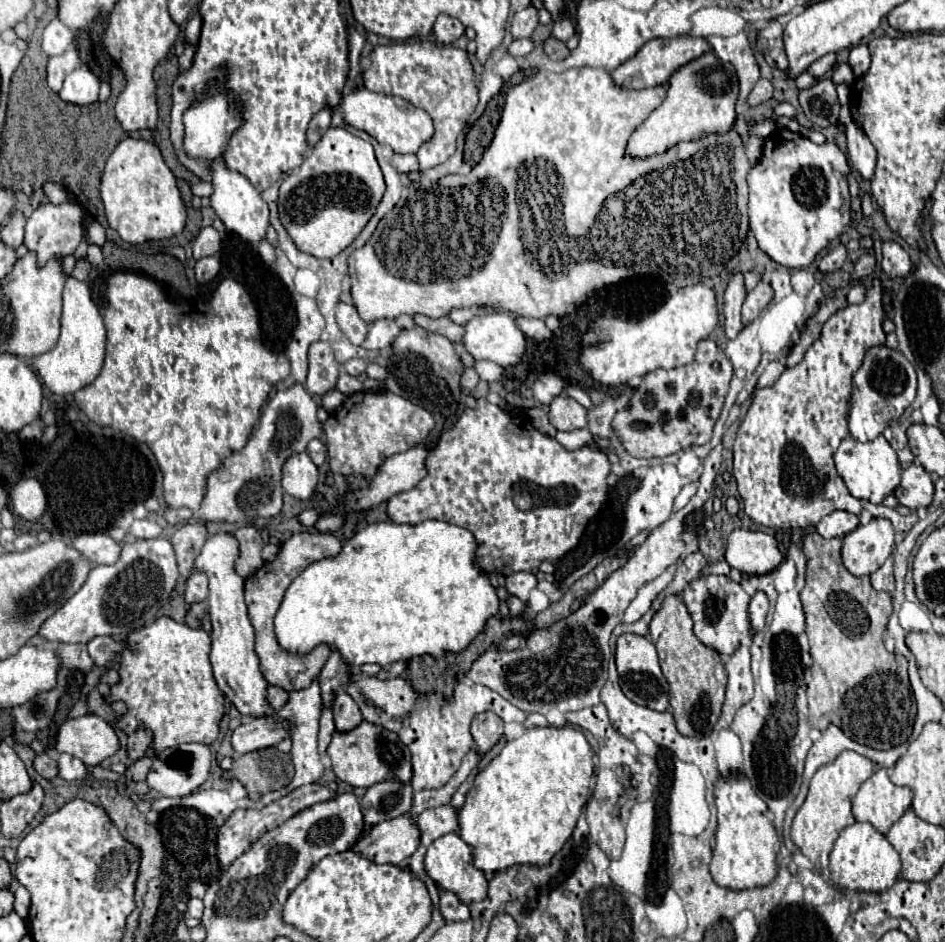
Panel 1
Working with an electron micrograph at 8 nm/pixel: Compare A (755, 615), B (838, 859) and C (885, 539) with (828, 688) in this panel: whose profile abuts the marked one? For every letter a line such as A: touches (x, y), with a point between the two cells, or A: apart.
A: apart
B: apart
C: touches (844, 564)

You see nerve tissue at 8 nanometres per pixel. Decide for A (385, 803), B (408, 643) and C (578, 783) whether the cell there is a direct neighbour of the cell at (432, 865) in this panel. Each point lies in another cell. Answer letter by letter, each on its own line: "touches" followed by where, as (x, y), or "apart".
A: apart
B: apart
C: touches (471, 854)

